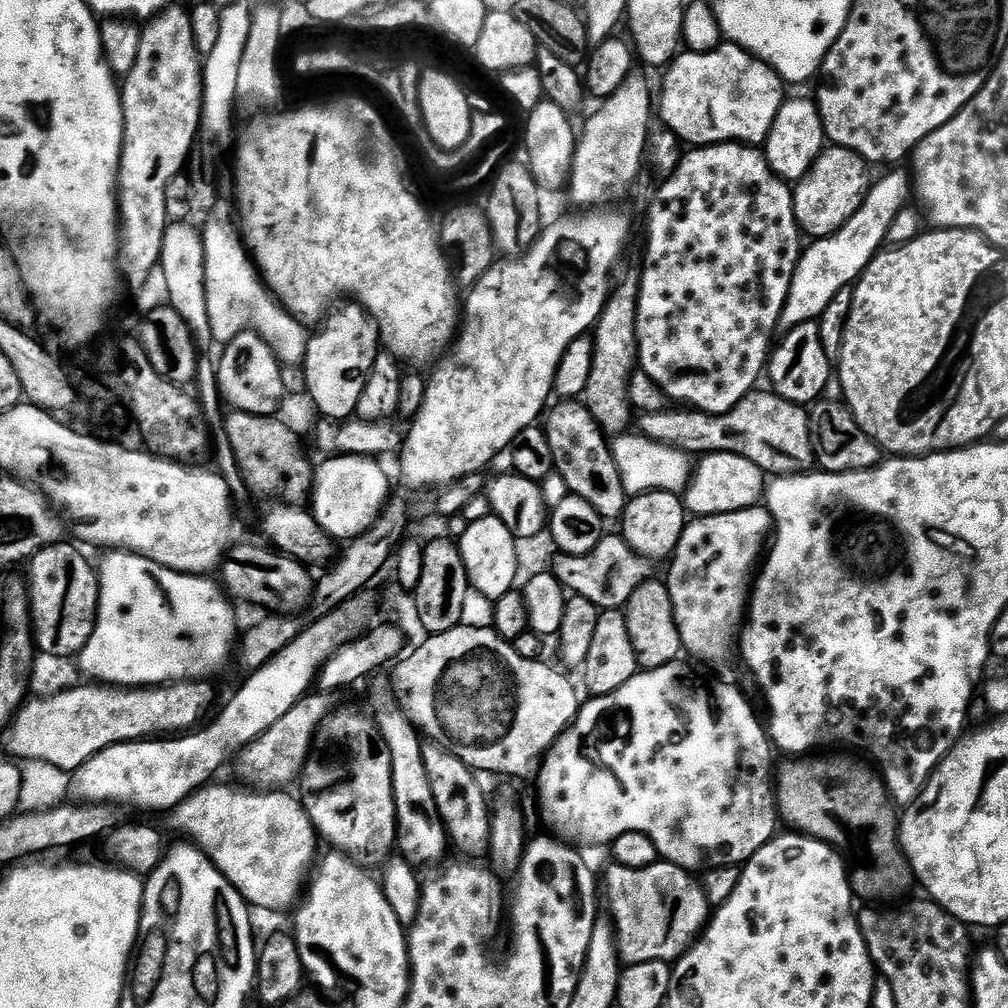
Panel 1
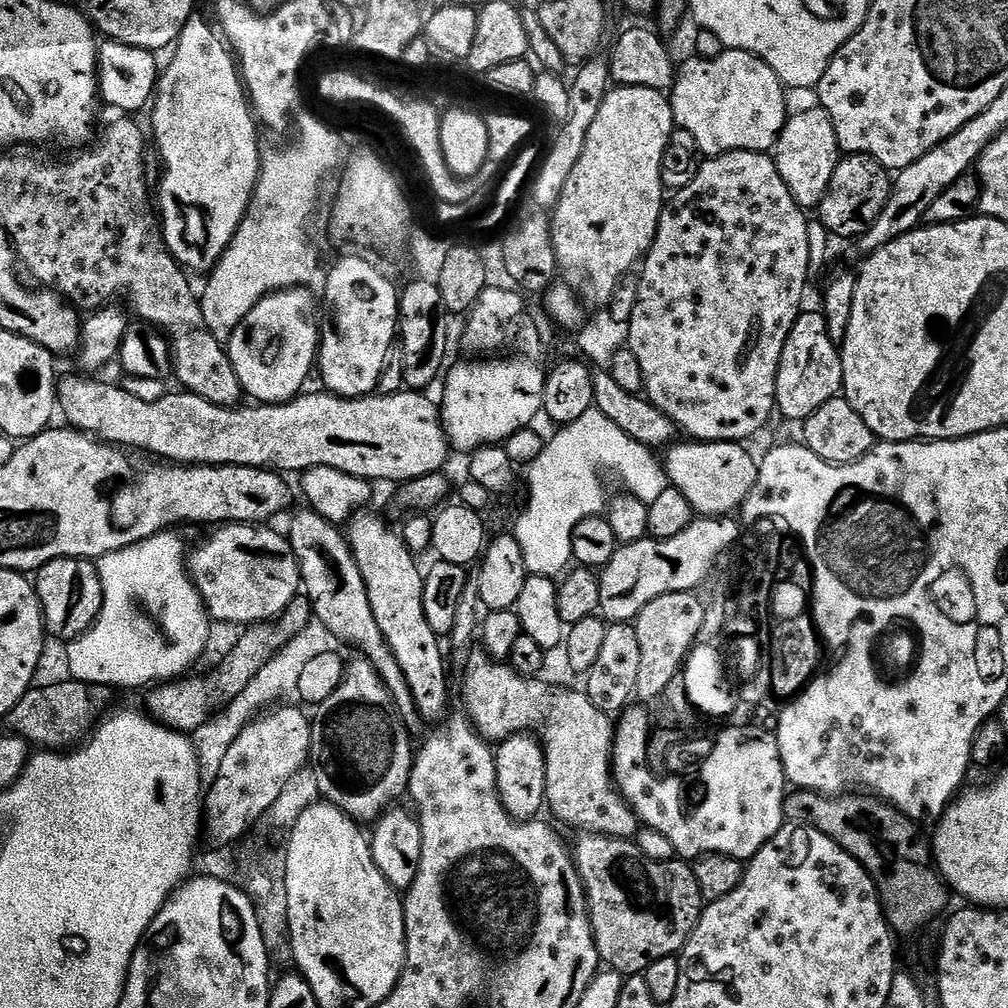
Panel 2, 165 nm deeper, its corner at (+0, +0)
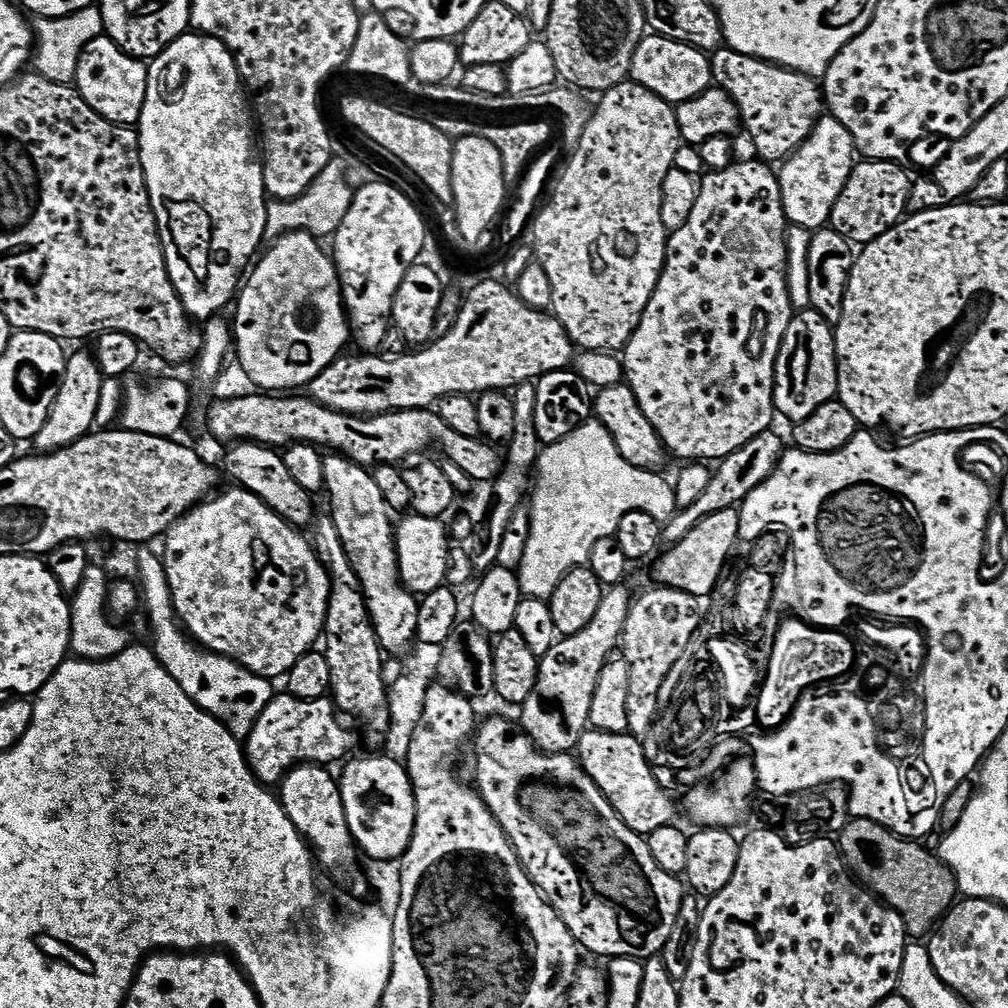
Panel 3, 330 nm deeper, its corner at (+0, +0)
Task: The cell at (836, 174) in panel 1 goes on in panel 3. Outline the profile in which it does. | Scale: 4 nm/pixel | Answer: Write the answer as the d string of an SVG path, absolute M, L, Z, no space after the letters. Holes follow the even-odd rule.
M861 159L852 169L842 194L838 194L838 202L834 202L830 226L854 246L863 246L882 238L882 234L899 224L909 211L912 182L913 177L908 176L904 166L895 160Z

